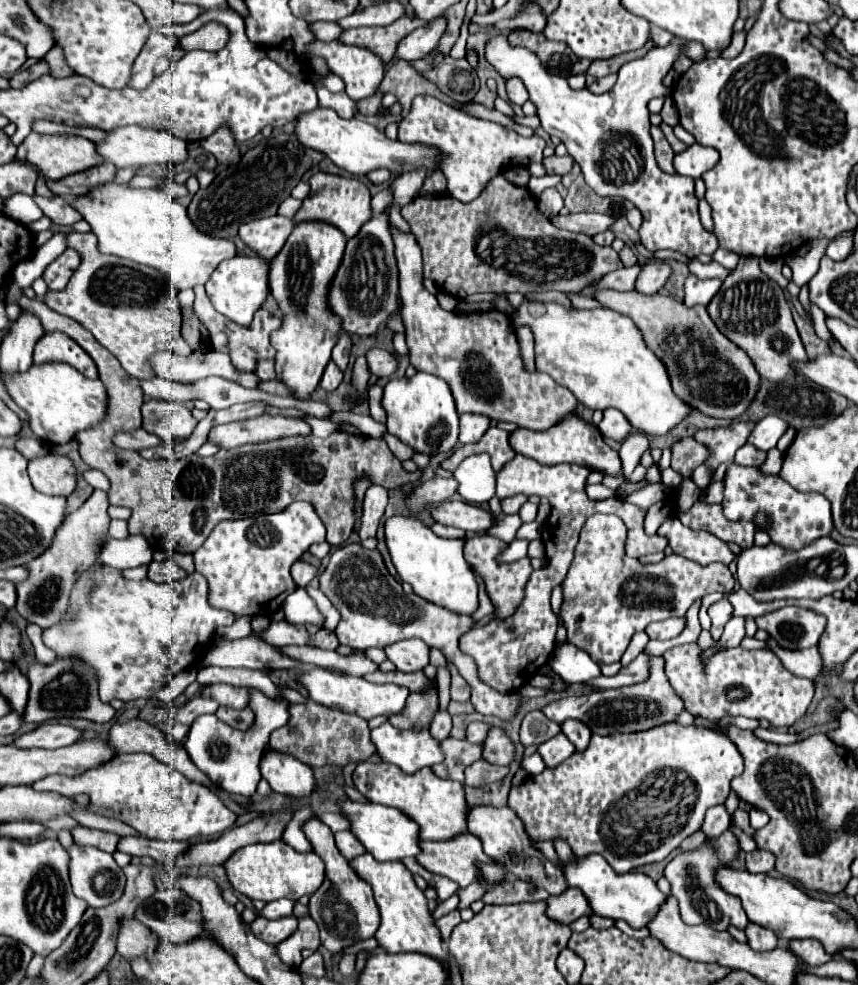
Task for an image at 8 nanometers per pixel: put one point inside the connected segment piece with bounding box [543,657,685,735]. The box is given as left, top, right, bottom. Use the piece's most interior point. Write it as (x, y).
(637, 707)

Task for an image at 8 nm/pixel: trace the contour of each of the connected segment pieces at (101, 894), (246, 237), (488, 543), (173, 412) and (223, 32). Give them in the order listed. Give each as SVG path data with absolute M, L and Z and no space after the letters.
M71 845L67 849L69 853L69 877L73 885L73 893L89 903L89 907L107 907L115 901L121 899L123 889L125 889L125 875L123 869L115 863L113 855L103 853L95 847L85 847L85 845Z
M271 215L271 217L243 223L239 227L239 237L257 255L261 255L265 259L273 259L277 255L277 251L283 249L293 227L295 227L295 223L291 219L281 217L281 215Z
M469 533L465 537L465 547L463 547L463 553L465 553L465 559L467 563L473 567L473 571L481 577L483 585L485 585L485 591L495 607L495 617L497 619L507 619L511 613L517 611L519 603L523 601L525 597L525 585L527 585L527 579L531 577L533 573L533 567L531 567L531 559L529 557L523 557L523 559L517 559L517 561L511 561L511 563L503 563L503 561L497 561L497 557L507 549L509 545L493 535L487 535L487 533Z
M145 401L141 407L143 429L171 443L173 439L187 437L197 425L197 419L191 415L191 409L183 403L169 401Z
M209 23L203 25L199 31L183 35L177 43L179 49L183 51L193 51L193 49L205 49L205 51L217 51L223 49L227 45L227 29L223 25L217 23Z

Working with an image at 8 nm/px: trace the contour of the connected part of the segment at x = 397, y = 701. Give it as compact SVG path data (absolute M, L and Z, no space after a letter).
M311 669L303 675L297 677L297 683L301 687L307 689L309 699L315 703L321 703L325 707L331 709L339 709L345 713L355 713L363 719L373 719L377 715L395 715L405 707L405 699L409 697L409 689L407 687L399 687L399 685L379 685L379 683L371 683L365 681L363 677L353 677L353 675L341 675L337 671L331 669Z

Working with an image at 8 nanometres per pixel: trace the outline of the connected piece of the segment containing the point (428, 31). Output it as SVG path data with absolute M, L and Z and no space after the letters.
M443 17L427 23L425 27L415 29L413 33L409 33L405 39L399 41L399 47L395 49L395 57L403 59L403 61L425 59L433 51L433 47L437 45L443 31L445 31L445 19Z

